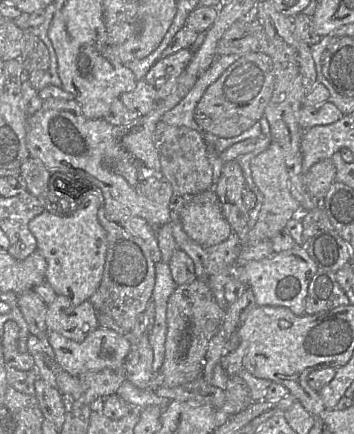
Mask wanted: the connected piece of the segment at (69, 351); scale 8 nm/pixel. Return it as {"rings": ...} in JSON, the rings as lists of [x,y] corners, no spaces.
{"rings":[[[100,327],[89,334],[82,342],[67,339],[56,331],[48,331],[47,340],[53,349],[56,364],[74,377],[86,372],[120,369],[124,365],[131,348],[128,336]]]}

